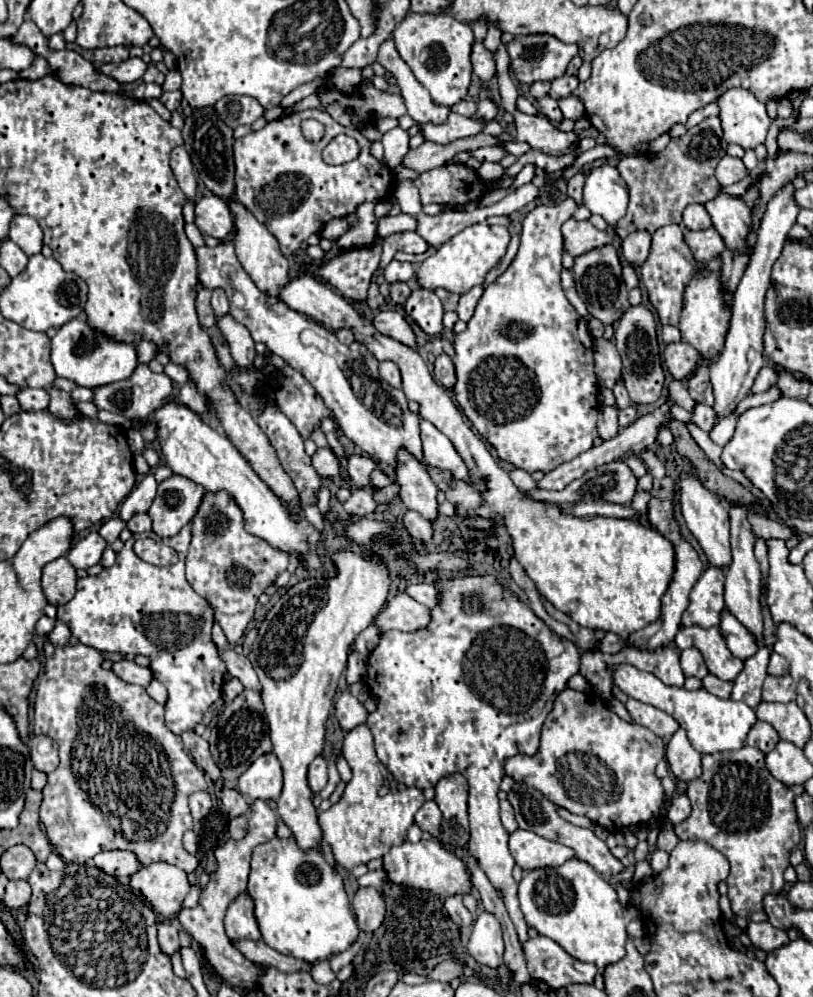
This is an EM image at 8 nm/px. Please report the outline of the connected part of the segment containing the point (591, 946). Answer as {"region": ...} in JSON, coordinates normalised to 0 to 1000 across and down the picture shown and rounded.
{"region":[[[706,860],[686,870],[647,874],[637,886],[637,904],[649,930],[681,942],[708,962],[731,966],[736,972],[768,960],[770,928],[787,920],[781,910],[768,912],[763,908],[753,888],[733,872]]]}

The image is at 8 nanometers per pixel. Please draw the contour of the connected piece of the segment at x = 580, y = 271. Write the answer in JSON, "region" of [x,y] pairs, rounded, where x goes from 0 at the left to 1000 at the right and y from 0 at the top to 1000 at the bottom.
{"region":[[[753,246],[736,248],[731,252],[723,252],[713,258],[706,260],[706,282],[708,282],[708,292],[713,300],[721,304],[723,312],[728,318],[738,320],[743,326],[753,326],[760,322],[770,310],[775,310],[772,304],[772,290],[765,280],[765,266],[760,260],[760,252]]]}

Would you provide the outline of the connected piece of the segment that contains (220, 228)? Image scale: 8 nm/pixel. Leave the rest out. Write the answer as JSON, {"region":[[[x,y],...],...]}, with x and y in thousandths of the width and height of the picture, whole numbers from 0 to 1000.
{"region":[[[266,196],[248,198],[241,204],[241,222],[239,224],[248,236],[261,236],[268,240],[278,238],[288,228],[288,220],[285,220],[280,206],[273,204],[273,200],[268,200]]]}

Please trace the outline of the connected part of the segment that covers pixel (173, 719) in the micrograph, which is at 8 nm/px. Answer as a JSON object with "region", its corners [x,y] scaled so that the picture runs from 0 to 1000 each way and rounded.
{"region":[[[229,527],[219,537],[199,541],[221,559],[221,563],[209,569],[192,569],[175,563],[162,551],[165,543],[172,539],[194,541],[187,533],[180,537],[162,537],[143,557],[138,569],[125,571],[118,579],[96,581],[91,601],[71,609],[71,623],[81,625],[98,645],[121,653],[180,657],[189,681],[207,691],[204,729],[221,737],[248,725],[251,715],[271,701],[278,665],[258,637],[263,615],[253,601],[248,601],[226,579],[234,527]]]}

